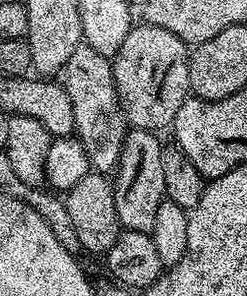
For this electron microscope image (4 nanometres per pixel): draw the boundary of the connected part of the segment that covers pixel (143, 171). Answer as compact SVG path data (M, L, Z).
M131 127L122 144L122 162L113 177L114 197L116 198L116 218L127 232L148 232L156 219L160 202L166 199L164 190L164 144L153 131Z

